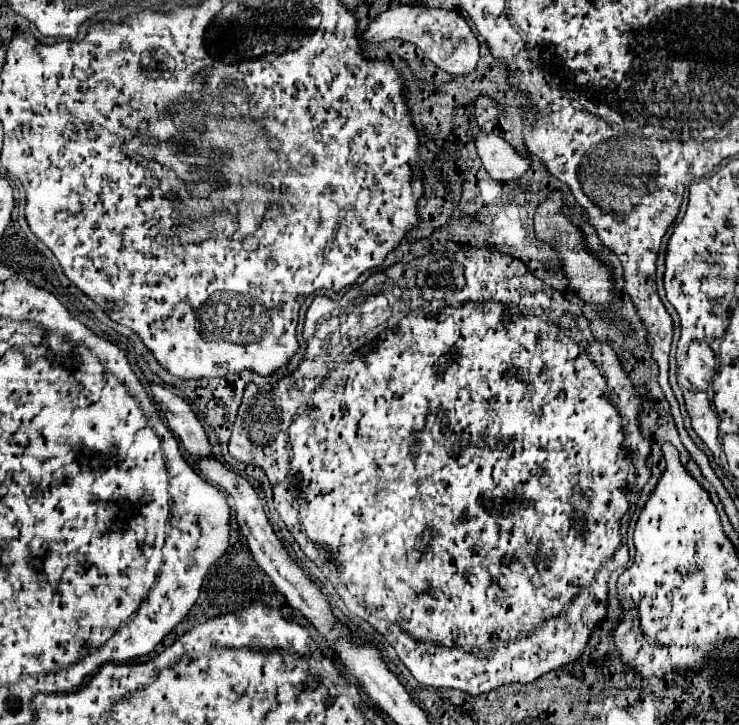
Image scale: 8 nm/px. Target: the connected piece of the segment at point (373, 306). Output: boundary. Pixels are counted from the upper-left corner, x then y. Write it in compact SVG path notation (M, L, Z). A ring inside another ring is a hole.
M469 248L469 250L461 250L461 252L439 252L439 254L429 254L423 258L415 258L409 264L393 264L387 270L379 270L375 272L369 280L365 280L361 286L355 286L351 290L347 290L339 300L333 300L329 296L315 296L307 316L305 316L305 326L303 326L303 338L307 342L307 350L305 356L299 364L297 370L293 370L291 374L283 376L281 380L269 384L267 388L257 388L255 384L247 384L245 394L243 394L243 402L239 406L235 424L233 424L233 434L229 440L229 454L239 460L239 462L247 462L247 464L255 464L259 468L263 468L263 472L267 474L271 488L273 488L273 500L275 500L275 510L279 512L281 520L285 522L285 526L289 528L289 532L293 534L293 538L297 540L297 544L301 546L303 554L315 562L315 566L329 578L329 582L335 586L335 592L345 600L345 606L349 608L351 614L363 618L365 622L369 622L375 630L379 630L387 642L395 648L397 656L401 658L401 662L411 670L411 674L425 686L435 686L435 688L459 688L463 692L469 694L483 694L489 692L497 686L503 684L513 684L513 682L521 682L521 684L529 684L533 680L537 680L539 676L557 670L573 660L577 660L581 656L581 652L587 646L587 640L595 628L595 624L599 624L605 618L605 598L607 598L607 580L611 570L615 570L617 566L627 564L629 554L627 554L627 526L621 526L623 516L631 510L631 504L637 502L639 490L643 488L643 484L649 478L649 468L647 468L647 458L649 458L649 446L651 442L647 438L641 436L639 428L637 428L637 410L639 410L639 394L633 388L629 376L625 374L625 370L621 368L621 362L617 358L617 354L607 346L601 344L593 338L591 330L589 330L589 322L583 318L581 308L577 304L567 302L561 292L553 290L551 286L547 286L545 282L541 282L539 278L535 278L527 266L509 256L509 254L501 254L501 252L491 252L491 250L481 250L481 248ZM427 280L453 280L451 286L447 286L445 290L449 290L445 296L441 294L441 288L429 288L425 284Z

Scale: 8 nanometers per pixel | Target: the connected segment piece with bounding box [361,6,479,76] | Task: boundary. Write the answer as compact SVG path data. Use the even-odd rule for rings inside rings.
M399 6L385 10L371 18L369 26L361 34L365 44L379 44L391 38L401 38L419 46L425 56L435 62L439 68L453 76L465 76L477 70L479 62L479 42L471 32L465 18L455 10L445 8L423 8L423 6Z

